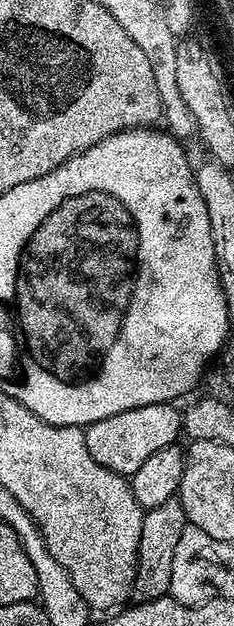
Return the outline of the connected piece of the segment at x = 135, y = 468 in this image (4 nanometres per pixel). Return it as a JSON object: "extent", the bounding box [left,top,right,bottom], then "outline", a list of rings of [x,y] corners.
{"extent":[84,402,182,476],"outline":[[[156,402],[139,408],[131,408],[127,412],[115,412],[115,416],[107,416],[103,420],[95,420],[84,427],[87,440],[87,452],[103,468],[111,468],[111,472],[132,476],[139,472],[145,463],[159,448],[174,445],[182,437],[182,411],[168,402]]]}

